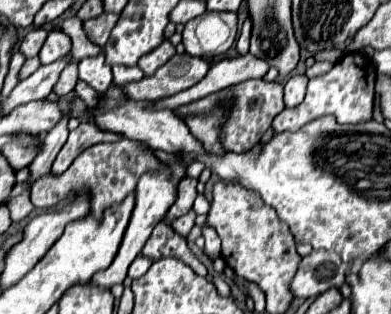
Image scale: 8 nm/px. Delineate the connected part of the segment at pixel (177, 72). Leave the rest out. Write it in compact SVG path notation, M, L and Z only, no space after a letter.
M187 53L173 55L155 71L155 75L143 77L137 83L125 83L121 85L121 91L125 91L133 101L157 101L193 87L205 71L209 71L209 63L205 59L197 59Z

